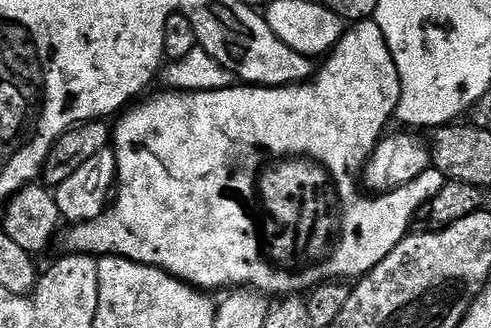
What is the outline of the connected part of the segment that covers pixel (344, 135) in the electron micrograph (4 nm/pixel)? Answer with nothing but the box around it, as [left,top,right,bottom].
[67,19,446,295]

